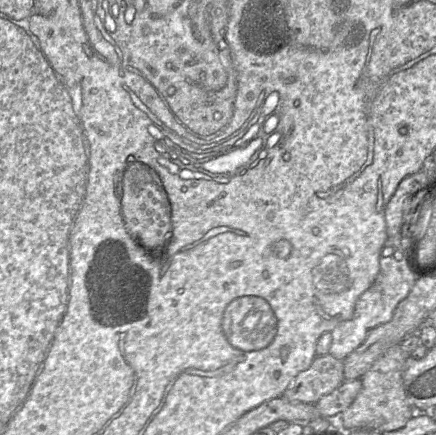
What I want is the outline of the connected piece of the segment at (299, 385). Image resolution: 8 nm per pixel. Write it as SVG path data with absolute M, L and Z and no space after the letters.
M329 353L316 356L310 367L291 382L282 397L291 402L316 404L344 381L343 360Z

